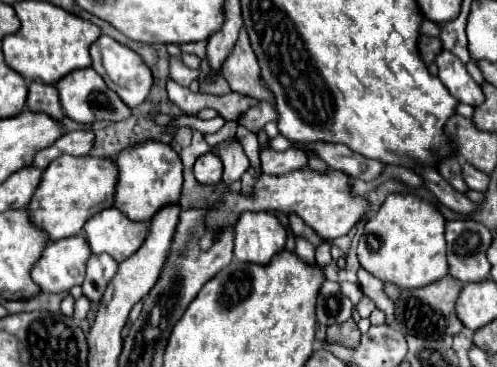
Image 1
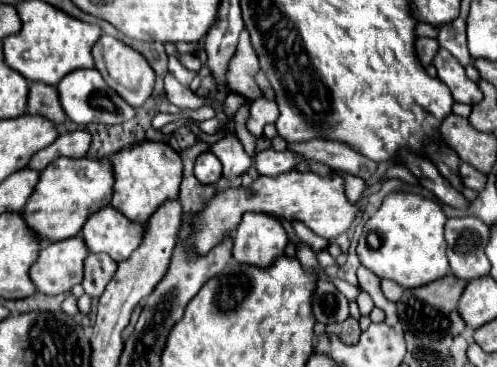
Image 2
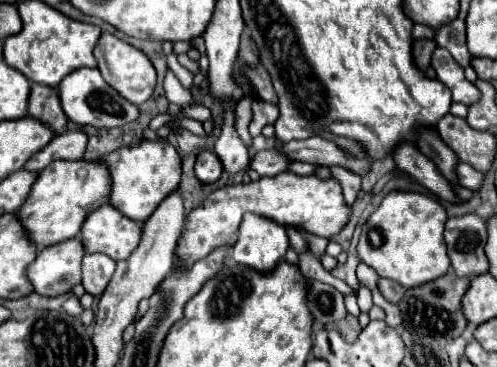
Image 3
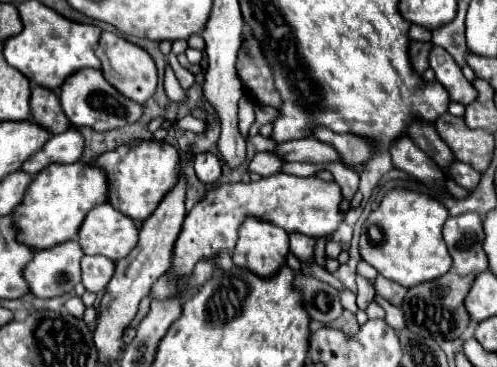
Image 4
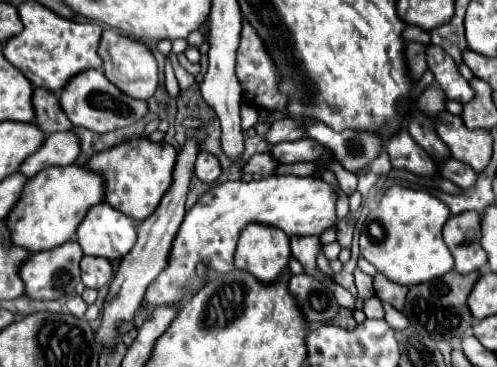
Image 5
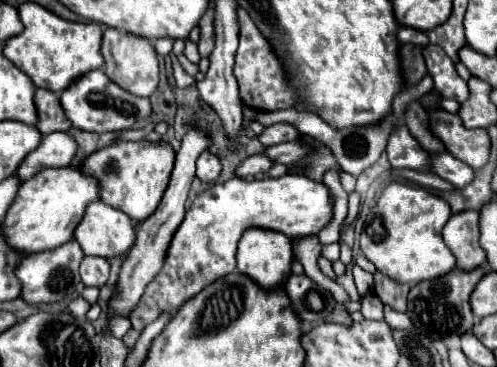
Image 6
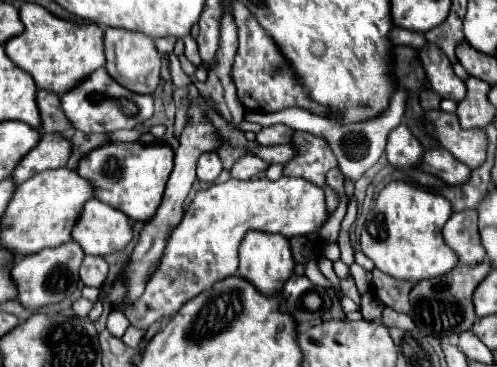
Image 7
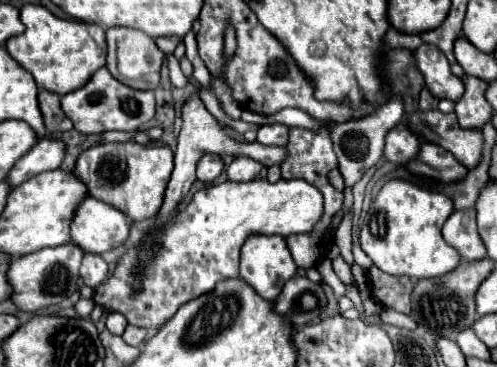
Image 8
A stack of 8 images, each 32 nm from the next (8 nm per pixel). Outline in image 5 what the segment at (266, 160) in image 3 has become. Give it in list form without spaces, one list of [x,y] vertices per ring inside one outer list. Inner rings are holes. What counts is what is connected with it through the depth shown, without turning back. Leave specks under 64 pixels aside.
[[[266,152],[266,154],[254,154],[244,166],[242,166],[242,174],[262,174],[262,176],[270,176],[276,168],[276,160]]]

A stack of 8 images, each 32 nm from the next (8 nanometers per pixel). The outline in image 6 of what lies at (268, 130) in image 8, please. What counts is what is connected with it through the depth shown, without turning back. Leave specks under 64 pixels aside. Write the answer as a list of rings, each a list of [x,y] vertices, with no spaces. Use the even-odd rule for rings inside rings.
[[[272,124],[268,128],[264,128],[264,132],[258,136],[258,140],[264,144],[264,146],[274,146],[274,144],[280,144],[280,142],[292,142],[298,138],[298,130],[290,124]]]

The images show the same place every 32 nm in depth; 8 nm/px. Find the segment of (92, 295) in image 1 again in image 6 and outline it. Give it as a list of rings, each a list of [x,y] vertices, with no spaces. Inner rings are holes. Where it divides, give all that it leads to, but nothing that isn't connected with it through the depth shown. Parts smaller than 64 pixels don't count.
[[[84,256],[80,264],[80,276],[84,286],[94,286],[102,288],[108,280],[110,274],[110,264],[104,258],[94,258],[94,256]]]

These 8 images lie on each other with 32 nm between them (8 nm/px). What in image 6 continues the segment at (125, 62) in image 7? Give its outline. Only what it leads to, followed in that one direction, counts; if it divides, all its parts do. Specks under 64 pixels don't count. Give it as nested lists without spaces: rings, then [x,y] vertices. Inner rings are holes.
[[[107,28],[103,33],[101,53],[106,63],[106,74],[124,90],[136,96],[152,96],[158,86],[158,58],[152,42],[142,36],[134,36],[122,30]],[[154,84],[154,90],[152,90]]]

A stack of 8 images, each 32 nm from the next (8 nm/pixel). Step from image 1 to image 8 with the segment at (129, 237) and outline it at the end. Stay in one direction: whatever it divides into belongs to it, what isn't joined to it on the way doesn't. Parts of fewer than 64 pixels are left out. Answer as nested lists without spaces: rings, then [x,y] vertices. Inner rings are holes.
[[[88,196],[72,216],[70,234],[82,250],[102,254],[128,238],[128,226],[130,220],[120,210]]]

